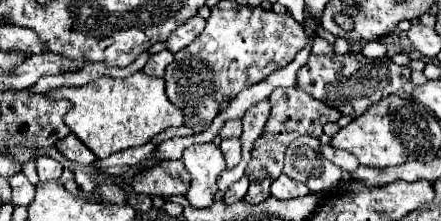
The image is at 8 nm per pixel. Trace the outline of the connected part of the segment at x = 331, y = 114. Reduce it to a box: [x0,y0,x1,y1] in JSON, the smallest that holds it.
[245,86,341,204]

